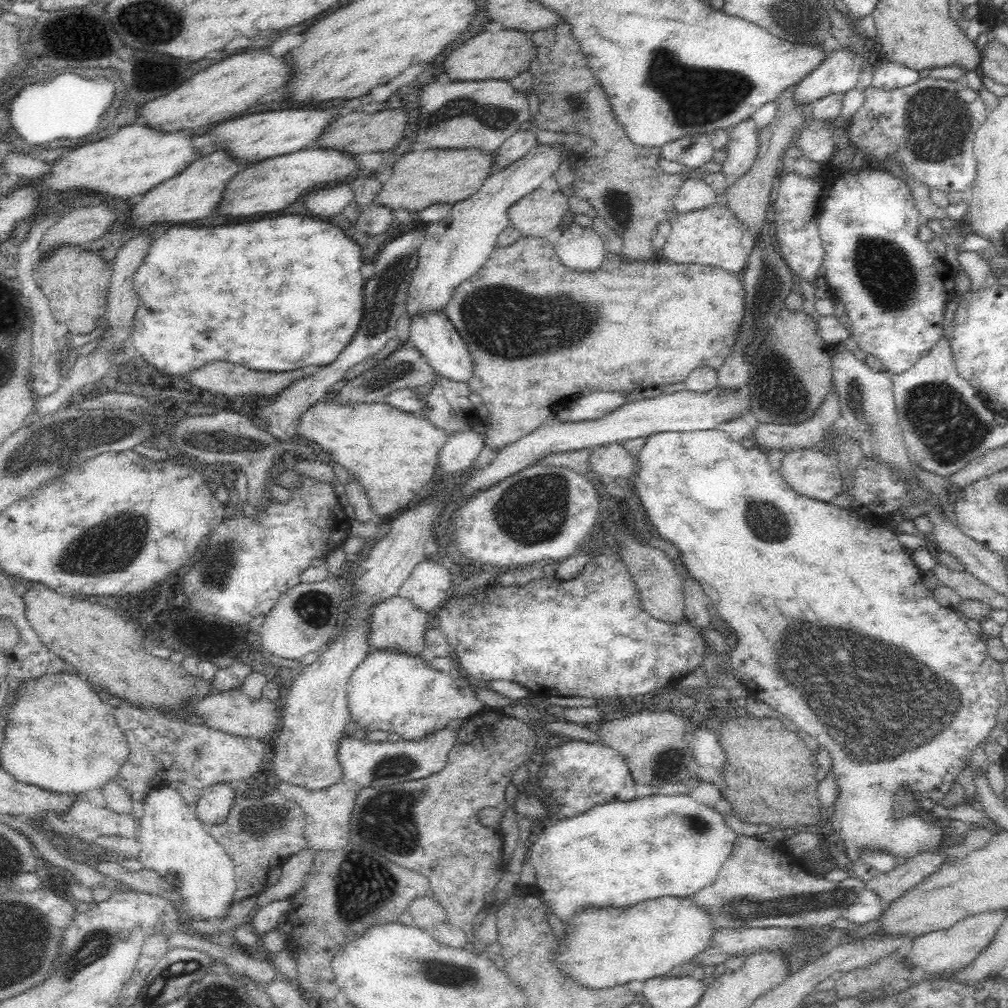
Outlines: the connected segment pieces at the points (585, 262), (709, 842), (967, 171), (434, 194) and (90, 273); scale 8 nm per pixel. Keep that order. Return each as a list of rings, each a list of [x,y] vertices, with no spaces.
[[[574,221],[562,229],[553,247],[564,266],[582,272],[601,268],[607,253],[601,236],[591,226],[582,227]]]
[[[656,794],[656,796],[648,796],[648,798],[638,798],[638,800],[632,800],[632,802],[604,803],[600,806],[593,806],[586,814],[566,818],[566,820],[560,818],[555,824],[553,823],[551,826],[544,828],[540,834],[534,835],[531,841],[530,861],[535,868],[536,888],[540,888],[540,892],[542,892],[540,894],[541,900],[544,901],[544,906],[548,907],[548,911],[553,912],[562,922],[568,924],[570,918],[578,910],[582,910],[582,908],[605,908],[606,906],[622,908],[622,906],[634,906],[636,902],[653,900],[660,897],[691,897],[698,890],[702,890],[702,888],[706,888],[706,886],[714,882],[718,871],[722,868],[726,860],[728,860],[732,852],[734,843],[737,841],[737,835],[725,825],[724,817],[716,809],[698,804],[698,801],[694,802],[694,799],[690,795],[676,794],[676,796],[662,796],[662,794]]]
[[[929,76],[894,90],[869,85],[862,91],[864,102],[848,120],[847,132],[856,153],[862,152],[864,159],[870,160],[868,168],[882,171],[885,163],[900,163],[904,173],[918,179],[928,189],[946,193],[963,193],[971,189],[977,176],[977,161],[973,150],[975,134],[988,113],[978,92],[958,79],[934,79]]]
[[[466,148],[466,150],[426,150],[426,152],[408,152],[396,162],[396,172],[392,178],[382,184],[382,190],[372,204],[384,206],[390,211],[416,210],[428,208],[432,204],[452,204],[466,200],[480,190],[493,173],[492,153]]]
[[[64,243],[35,262],[34,278],[48,298],[50,310],[57,322],[66,324],[72,334],[88,334],[98,318],[105,314],[111,268],[91,250]]]

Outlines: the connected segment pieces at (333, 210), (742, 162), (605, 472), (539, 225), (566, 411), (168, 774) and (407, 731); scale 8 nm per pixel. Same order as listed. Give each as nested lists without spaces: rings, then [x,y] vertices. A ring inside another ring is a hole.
[[[346,182],[333,184],[321,188],[317,192],[314,192],[314,194],[308,194],[308,196],[304,198],[304,206],[306,206],[312,214],[329,220],[328,216],[342,213],[344,209],[353,202],[354,195],[352,188],[350,188]]]
[[[752,117],[739,122],[729,130],[726,159],[722,162],[722,173],[727,178],[742,178],[754,165],[757,158],[759,131]]]
[[[612,442],[593,448],[588,462],[596,482],[601,476],[621,476],[631,482],[638,468],[637,457],[629,455],[622,442]]]
[[[536,188],[534,192],[526,194],[525,198],[522,198],[519,202],[516,202],[508,212],[510,217],[510,224],[520,231],[520,234],[525,237],[545,238],[552,232],[552,230],[558,228],[562,217],[569,212],[568,198],[559,190],[555,190],[553,193],[545,191],[541,188]]]
[[[591,392],[582,394],[580,398],[571,398],[556,413],[556,422],[594,421],[603,418],[605,414],[616,410],[626,403],[624,393]]]
[[[128,704],[113,708],[110,713],[125,734],[130,750],[127,762],[118,772],[118,783],[130,794],[133,801],[142,801],[153,782],[162,779],[164,783],[170,783],[172,787],[176,787],[182,793],[182,799],[188,803],[188,808],[194,809],[197,800],[201,797],[201,792],[207,786],[217,782],[234,785],[237,781],[244,781],[258,772],[265,757],[264,753],[269,749],[266,741],[228,734],[208,728],[206,725],[195,724],[182,718],[166,717],[164,714],[155,714],[148,709]]]
[[[375,648],[350,675],[347,696],[351,721],[358,728],[396,733],[404,740],[426,738],[434,730],[446,728],[451,720],[462,720],[485,708],[465,675],[456,679],[434,670],[419,656]]]

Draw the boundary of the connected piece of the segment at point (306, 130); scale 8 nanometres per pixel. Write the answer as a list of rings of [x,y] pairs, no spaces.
[[[270,110],[270,112],[258,112],[242,117],[236,116],[236,120],[228,120],[220,126],[216,126],[212,132],[216,132],[216,144],[220,144],[222,150],[226,150],[233,158],[240,162],[261,162],[272,156],[290,154],[302,148],[308,148],[314,140],[322,137],[332,118],[336,116],[336,110]]]

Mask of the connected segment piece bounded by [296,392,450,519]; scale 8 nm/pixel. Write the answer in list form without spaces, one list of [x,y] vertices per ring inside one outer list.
[[[328,392],[324,399],[302,412],[299,422],[296,427],[297,437],[316,442],[329,460],[337,462],[349,474],[353,474],[362,483],[374,514],[384,519],[401,511],[414,496],[422,493],[424,486],[435,479],[439,450],[450,438],[450,433],[420,418],[418,414],[398,410],[384,402],[340,403],[332,399],[332,392]]]

